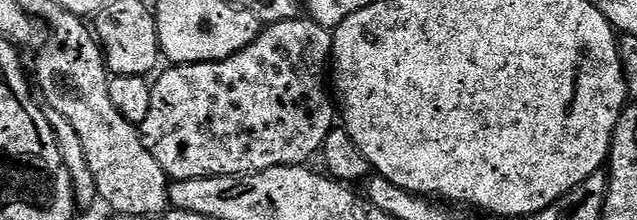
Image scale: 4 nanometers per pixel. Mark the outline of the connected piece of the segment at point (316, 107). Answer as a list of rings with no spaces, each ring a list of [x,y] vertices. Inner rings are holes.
[[[297,16],[265,25],[249,46],[226,60],[169,65],[169,70],[151,83],[150,112],[138,126],[144,147],[169,179],[177,182],[311,163],[311,158],[323,151],[326,136],[334,129],[334,102],[329,87],[324,87],[324,74],[326,78],[332,56],[332,36],[329,27],[320,26],[307,16]]]

